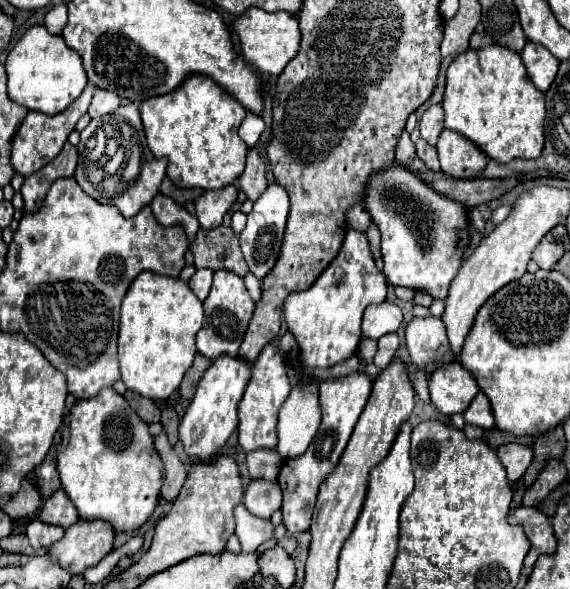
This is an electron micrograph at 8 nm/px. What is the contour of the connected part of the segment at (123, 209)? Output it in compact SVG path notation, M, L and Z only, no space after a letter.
M166 158L146 160L144 166L140 168L140 174L138 174L136 182L132 186L128 186L120 196L106 198L106 202L118 206L120 214L124 214L124 218L136 216L138 210L142 206L150 204L152 198L158 194L160 184L162 184L162 180L166 176L166 166L168 166Z

